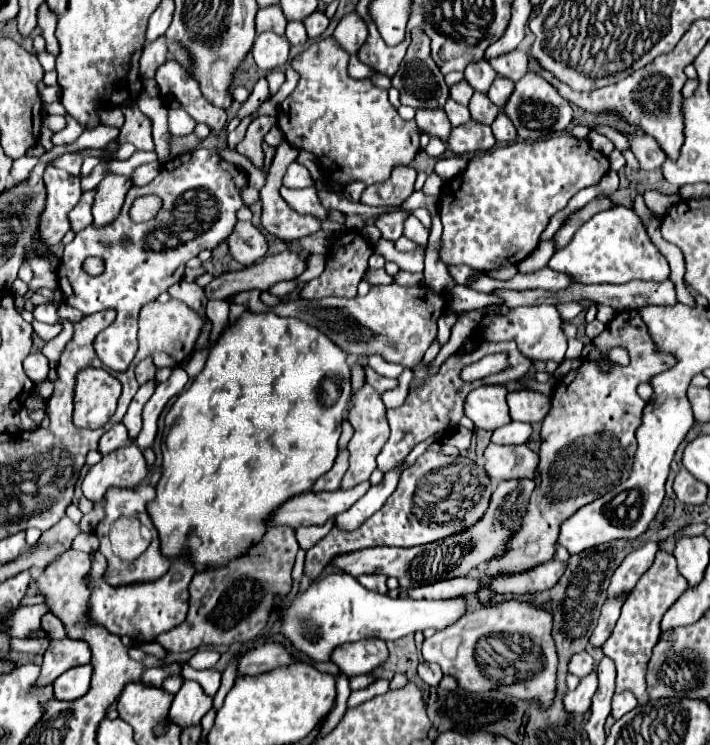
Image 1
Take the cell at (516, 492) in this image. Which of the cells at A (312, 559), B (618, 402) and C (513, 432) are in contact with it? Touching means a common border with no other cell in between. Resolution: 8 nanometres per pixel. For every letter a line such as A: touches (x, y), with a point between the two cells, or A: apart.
A: touches (424, 543)
B: touches (521, 516)
C: apart

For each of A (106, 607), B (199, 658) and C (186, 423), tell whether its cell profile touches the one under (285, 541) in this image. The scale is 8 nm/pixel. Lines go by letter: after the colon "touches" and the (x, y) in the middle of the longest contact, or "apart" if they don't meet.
A: touches (187, 610)
B: touches (204, 648)
C: touches (234, 557)

